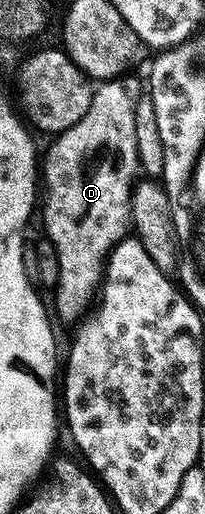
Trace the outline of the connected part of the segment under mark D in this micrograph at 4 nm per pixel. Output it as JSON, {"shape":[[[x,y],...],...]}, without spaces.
{"shape":[[[126,73],[124,75],[118,75],[117,78],[115,79],[104,79],[102,82],[98,84],[93,90],[93,101],[89,101],[89,109],[85,113],[85,117],[81,117],[81,121],[77,121],[77,125],[73,125],[69,129],[65,129],[64,131],[58,132],[54,136],[55,139],[51,143],[51,148],[48,149],[47,151],[47,160],[44,161],[42,160],[41,163],[41,179],[43,182],[43,179],[45,182],[47,182],[47,204],[44,205],[43,207],[43,227],[45,230],[47,230],[47,235],[46,238],[49,240],[49,242],[54,245],[55,247],[55,252],[57,253],[57,265],[59,266],[59,282],[55,284],[53,288],[53,294],[55,294],[55,311],[54,314],[58,316],[57,314],[60,315],[60,317],[65,320],[65,321],[79,321],[84,318],[88,314],[89,308],[92,306],[93,300],[96,298],[97,295],[97,290],[100,288],[101,282],[103,280],[103,273],[107,265],[107,257],[108,254],[111,250],[112,247],[115,247],[116,245],[119,244],[123,239],[128,238],[129,235],[129,228],[131,227],[131,189],[133,186],[133,182],[136,180],[137,174],[135,175],[135,171],[138,172],[140,170],[140,165],[139,165],[139,154],[137,153],[137,132],[135,130],[135,127],[133,126],[133,121],[135,120],[135,110],[137,109],[137,101],[139,100],[139,96],[144,94],[145,91],[145,83],[143,80],[143,83],[141,80],[138,79],[137,76],[135,76],[135,73]]]}

